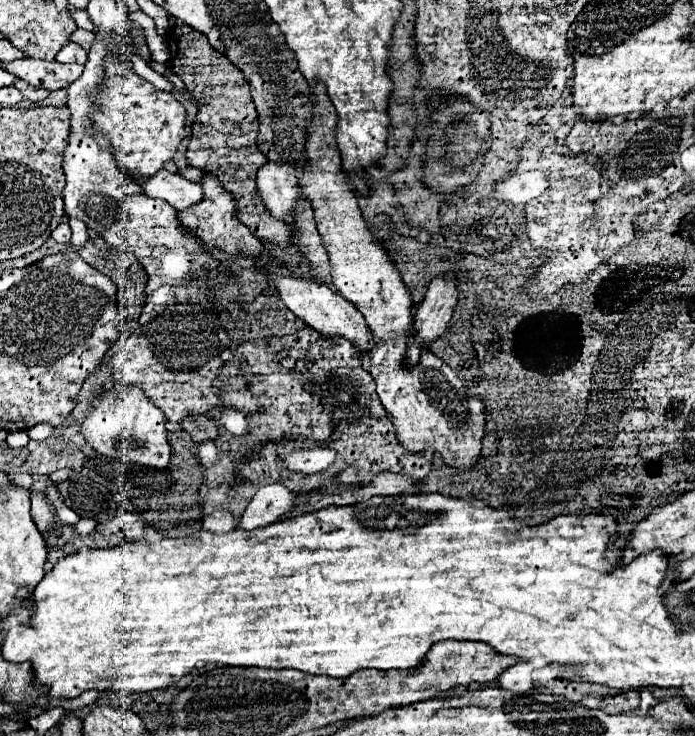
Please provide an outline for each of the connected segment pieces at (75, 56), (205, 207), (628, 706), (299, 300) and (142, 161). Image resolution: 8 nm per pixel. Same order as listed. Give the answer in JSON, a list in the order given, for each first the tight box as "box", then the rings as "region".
[{"box":[55,43,87,65],"region":[[[67,43],[55,55],[55,61],[59,61],[59,63],[79,63],[79,65],[85,65],[87,63],[87,51],[83,51],[83,47],[79,47],[75,43]]]},{"box":[179,173,261,253],"region":[[[203,173],[203,181],[201,181],[201,187],[203,187],[203,197],[199,203],[179,211],[179,221],[183,227],[187,227],[189,231],[193,231],[199,239],[203,239],[205,243],[211,243],[211,245],[217,245],[221,247],[223,251],[227,253],[261,253],[261,241],[247,231],[247,227],[243,227],[243,223],[239,223],[237,215],[233,213],[235,211],[235,199],[231,199],[219,179],[215,179],[215,175],[209,175],[209,173]]]},{"box":[599,691,639,713],"region":[[[627,691],[615,697],[605,697],[601,699],[599,709],[605,713],[629,713],[639,707],[639,691]]]},{"box":[273,277,373,353],"region":[[[283,277],[283,279],[275,279],[273,281],[281,301],[309,327],[313,327],[315,331],[319,331],[325,339],[331,337],[345,337],[347,341],[351,341],[355,345],[355,349],[359,353],[367,353],[373,347],[373,335],[365,323],[365,319],[359,315],[359,311],[355,307],[351,307],[351,303],[347,303],[345,299],[339,299],[331,287],[327,285],[317,285],[317,283],[307,283],[307,279],[291,279],[291,277]]]},{"box":[91,47,185,175],"region":[[[133,47],[123,55],[125,59],[119,59],[119,63],[115,57],[115,61],[105,65],[107,79],[99,91],[99,111],[91,113],[91,119],[107,135],[121,171],[153,175],[165,161],[173,159],[177,145],[185,137],[185,107],[171,93],[157,89],[131,69],[129,59],[135,55]]]}]

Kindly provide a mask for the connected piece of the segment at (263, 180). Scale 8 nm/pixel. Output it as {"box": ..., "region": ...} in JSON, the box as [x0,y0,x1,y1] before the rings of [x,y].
{"box":[257,161,299,221],"region":[[[267,161],[257,171],[257,191],[273,217],[285,221],[291,219],[295,199],[299,197],[295,167],[289,163]]]}

